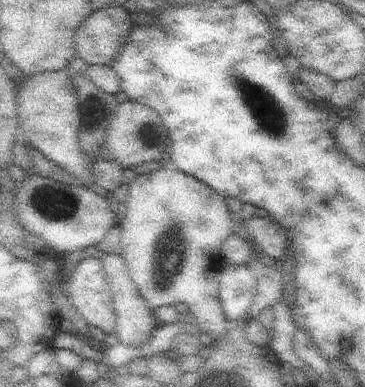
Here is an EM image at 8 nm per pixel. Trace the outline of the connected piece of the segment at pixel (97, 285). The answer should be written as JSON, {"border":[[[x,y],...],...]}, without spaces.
{"border":[[[85,258],[78,264],[66,295],[79,317],[89,325],[101,328],[106,334],[117,330],[111,286],[99,258]]]}

